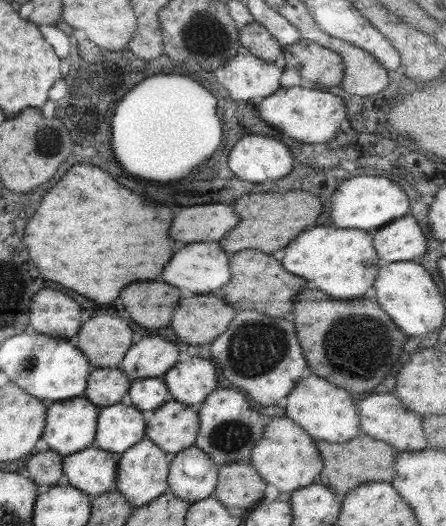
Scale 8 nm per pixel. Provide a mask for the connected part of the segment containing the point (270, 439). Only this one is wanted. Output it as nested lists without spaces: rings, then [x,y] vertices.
[[[284,416],[283,419],[273,419],[271,423],[265,425],[263,439],[253,447],[248,463],[266,484],[273,485],[278,491],[301,489],[305,485],[315,483],[317,480],[315,475],[323,469],[321,458],[317,455],[318,451],[313,443],[314,440],[311,441],[309,435],[291,419]]]

